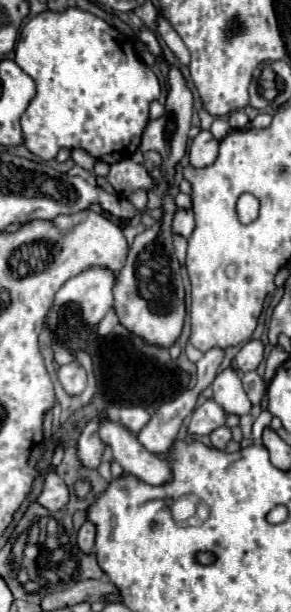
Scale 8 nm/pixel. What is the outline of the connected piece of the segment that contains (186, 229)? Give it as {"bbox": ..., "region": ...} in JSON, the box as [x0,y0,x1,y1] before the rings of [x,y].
{"bbox":[173,210,195,238],"region":[[[177,210],[175,220],[173,220],[173,232],[183,238],[189,238],[193,234],[193,228],[195,228],[193,212],[191,210]]]}

